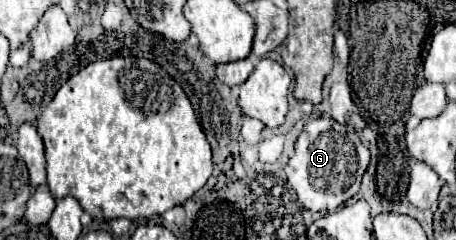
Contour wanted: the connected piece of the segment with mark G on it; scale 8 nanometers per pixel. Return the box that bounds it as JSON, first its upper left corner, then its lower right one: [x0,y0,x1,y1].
[286,117,370,213]

